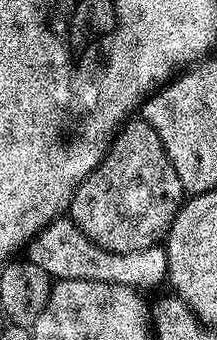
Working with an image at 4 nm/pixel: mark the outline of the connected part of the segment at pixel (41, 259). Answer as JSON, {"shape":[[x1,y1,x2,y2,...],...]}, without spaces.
{"shape":[[63,215,53,220,30,241,25,249,26,260,37,263,52,279,72,281,105,281,114,285,124,285,136,291,151,289,154,285,167,281,167,246,160,243,128,253,108,253,99,245,94,245,70,216]]}

